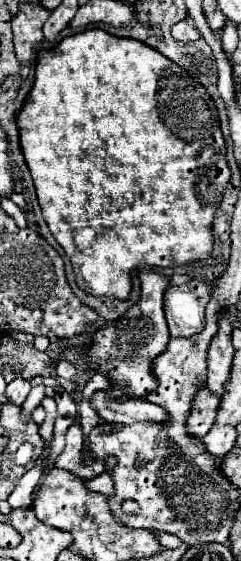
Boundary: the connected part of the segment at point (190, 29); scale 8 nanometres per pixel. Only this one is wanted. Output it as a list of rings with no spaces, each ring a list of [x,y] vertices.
[[[181,21],[181,23],[173,25],[171,35],[173,35],[177,41],[197,41],[197,39],[201,37],[199,31],[197,31],[191,23],[187,23],[187,21]]]

